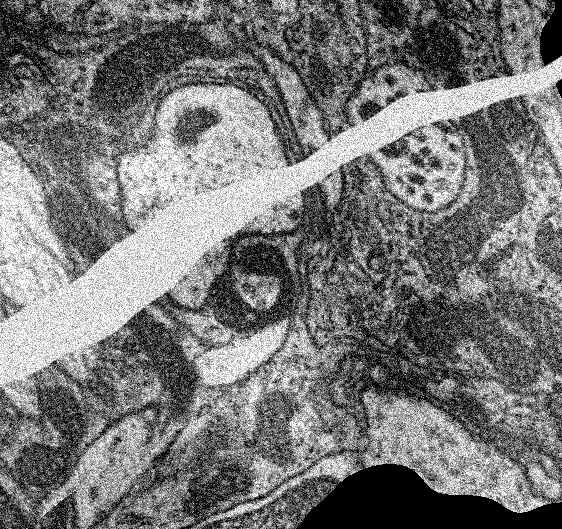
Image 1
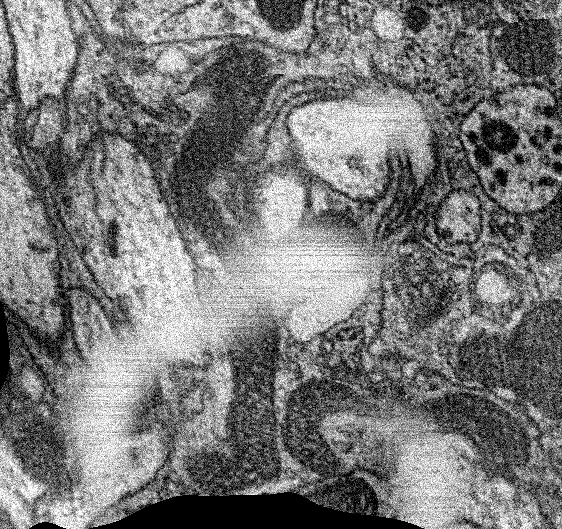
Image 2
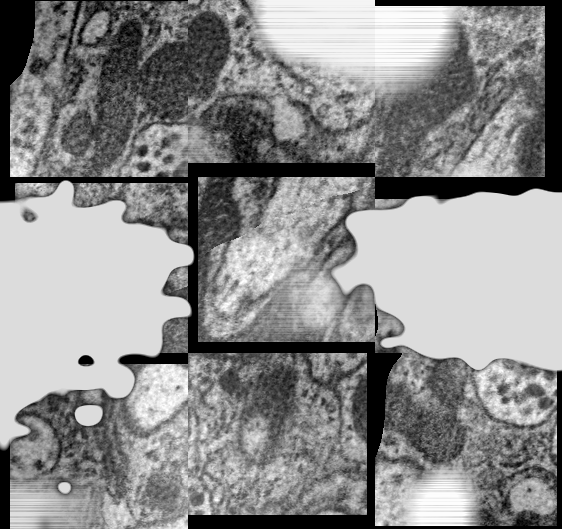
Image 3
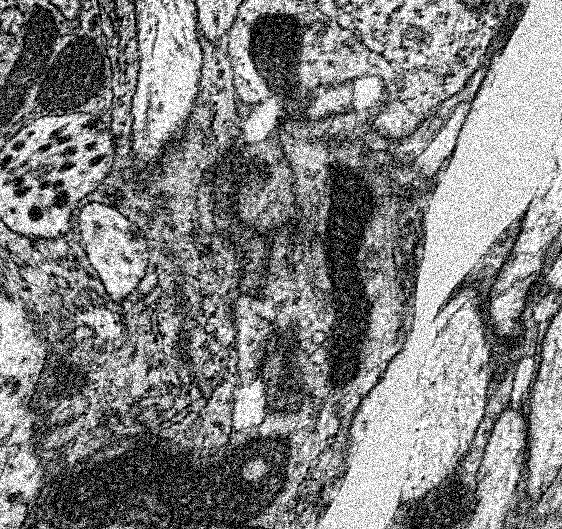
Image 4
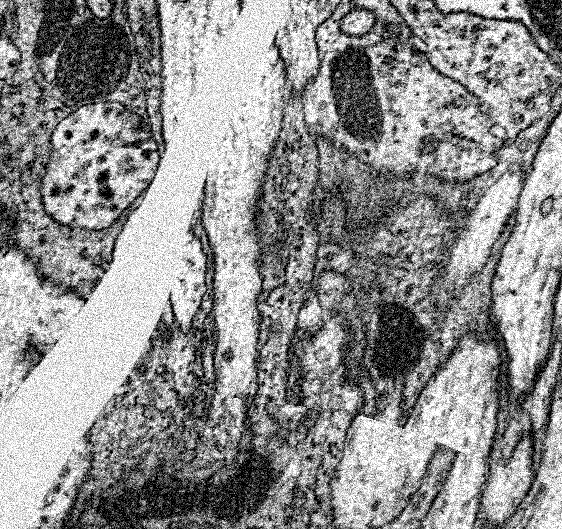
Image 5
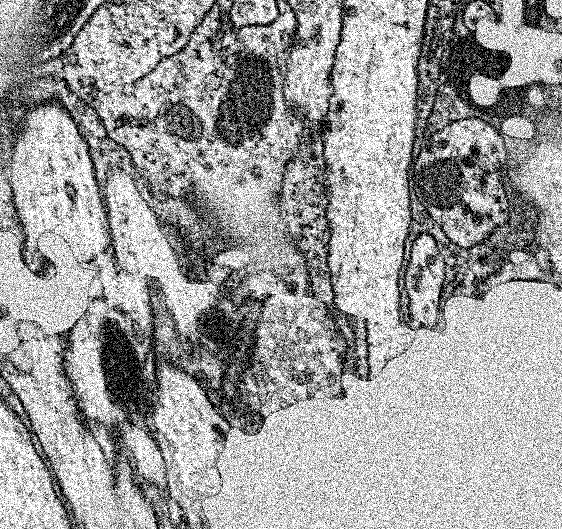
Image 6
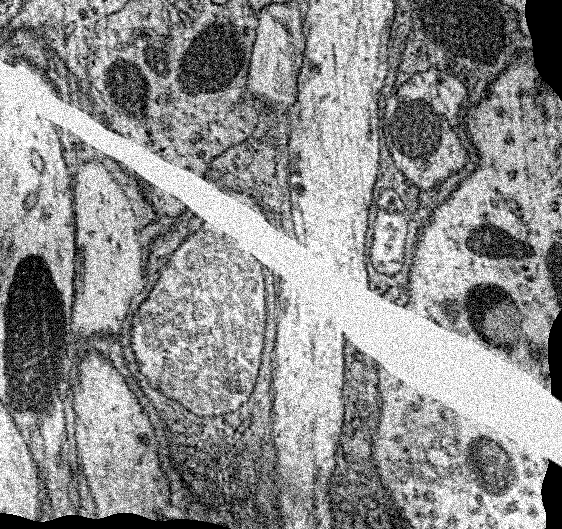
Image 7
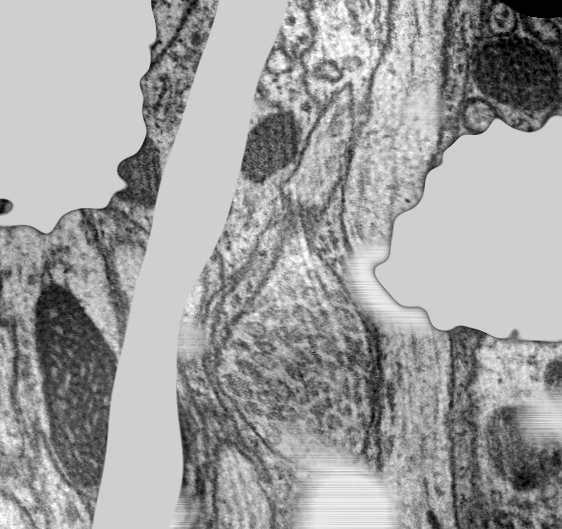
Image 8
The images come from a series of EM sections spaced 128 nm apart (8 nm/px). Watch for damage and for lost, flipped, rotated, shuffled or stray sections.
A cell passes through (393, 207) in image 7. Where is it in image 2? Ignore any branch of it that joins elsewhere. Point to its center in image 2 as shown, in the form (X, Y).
(459, 217)

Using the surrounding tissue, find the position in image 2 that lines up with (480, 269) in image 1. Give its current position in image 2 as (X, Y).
(525, 285)

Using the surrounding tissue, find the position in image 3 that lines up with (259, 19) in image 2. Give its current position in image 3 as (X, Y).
(220, 67)

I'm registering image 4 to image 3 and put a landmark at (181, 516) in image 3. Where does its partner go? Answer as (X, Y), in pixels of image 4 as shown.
(298, 308)

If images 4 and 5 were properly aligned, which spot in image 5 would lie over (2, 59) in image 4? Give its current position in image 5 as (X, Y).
(20, 39)

